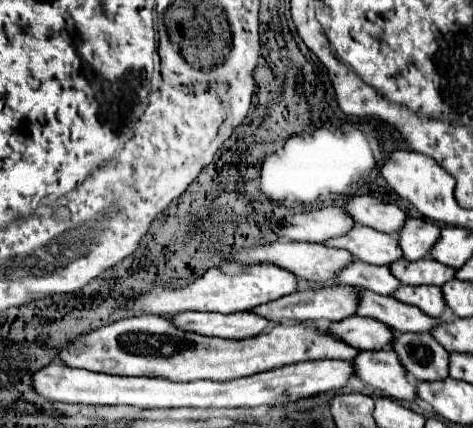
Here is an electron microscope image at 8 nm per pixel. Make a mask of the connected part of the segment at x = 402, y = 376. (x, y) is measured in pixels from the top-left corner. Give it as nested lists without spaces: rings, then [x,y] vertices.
[[[391,347],[381,351],[361,351],[353,363],[357,377],[371,387],[381,389],[387,397],[415,401],[415,383],[407,377],[405,367],[399,363],[399,357]]]

